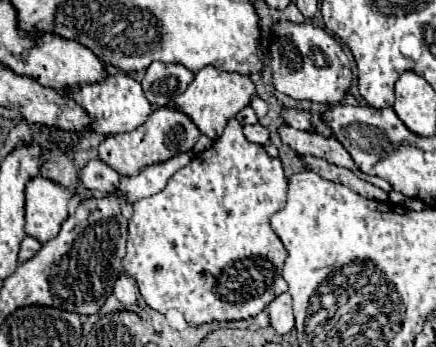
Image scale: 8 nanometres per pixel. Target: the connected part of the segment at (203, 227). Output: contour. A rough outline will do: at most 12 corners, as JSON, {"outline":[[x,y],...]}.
{"outline":[[222,136],[134,202],[124,272],[194,328],[288,290],[282,162]]}

